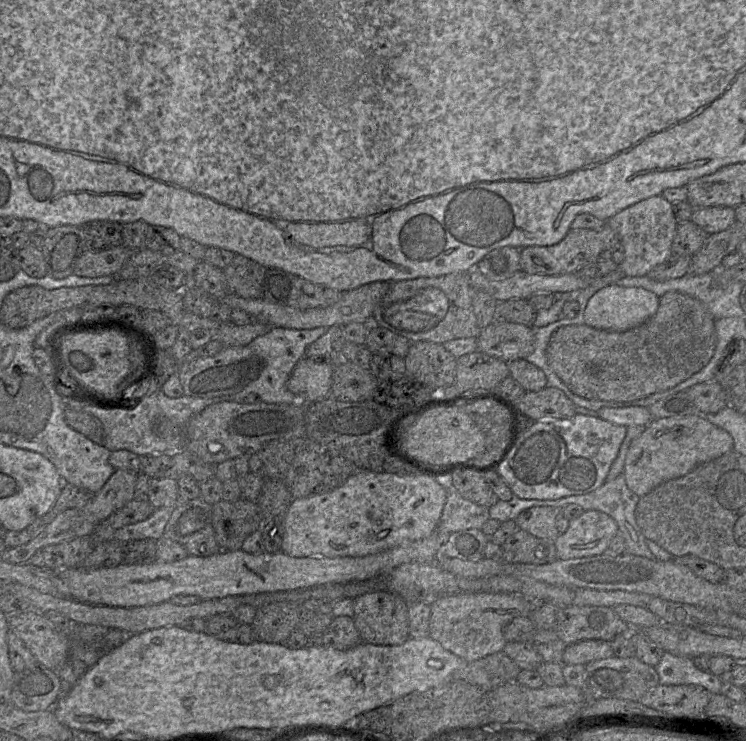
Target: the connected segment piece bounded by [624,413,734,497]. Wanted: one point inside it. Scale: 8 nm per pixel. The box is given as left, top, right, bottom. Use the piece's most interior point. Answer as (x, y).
(669, 448)

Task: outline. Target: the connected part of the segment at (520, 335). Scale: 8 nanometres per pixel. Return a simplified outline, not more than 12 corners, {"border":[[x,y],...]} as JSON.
{"border":[[494,320],[478,351],[507,363],[534,350],[534,328]]}

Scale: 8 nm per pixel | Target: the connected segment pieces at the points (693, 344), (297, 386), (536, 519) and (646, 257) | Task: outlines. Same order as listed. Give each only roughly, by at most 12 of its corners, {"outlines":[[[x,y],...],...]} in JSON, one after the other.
{"outlines":[[[659,297],[625,332],[556,329],[548,365],[577,396],[634,401],[702,370],[697,298]],[[304,357],[287,388],[301,403],[330,394],[333,370]],[[536,506],[516,518],[518,529],[552,541],[559,510]],[[652,196],[606,221],[617,266],[645,276],[672,255],[673,205]]]}

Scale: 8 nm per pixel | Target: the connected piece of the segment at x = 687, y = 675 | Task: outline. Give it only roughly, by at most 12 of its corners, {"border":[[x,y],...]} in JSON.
{"border":[[664,652],[655,670],[661,685],[696,685],[721,692],[721,678],[690,657]]}

